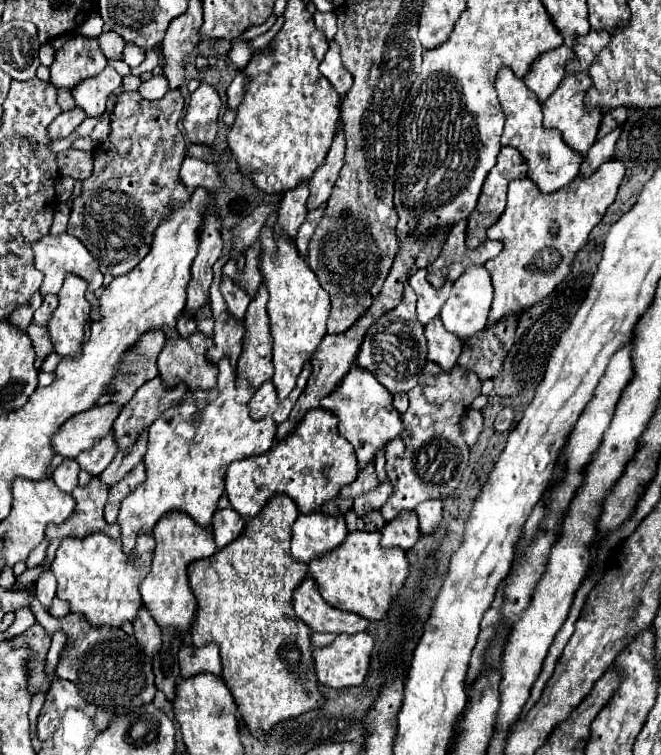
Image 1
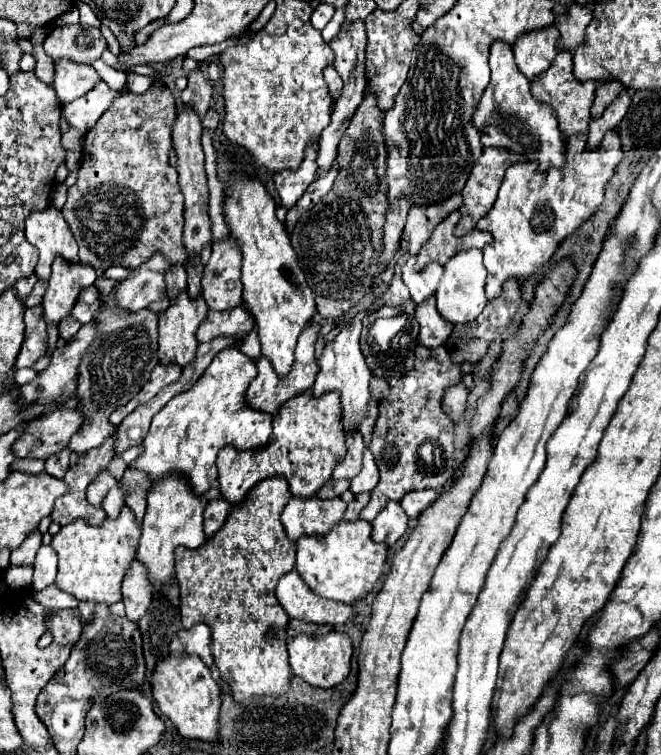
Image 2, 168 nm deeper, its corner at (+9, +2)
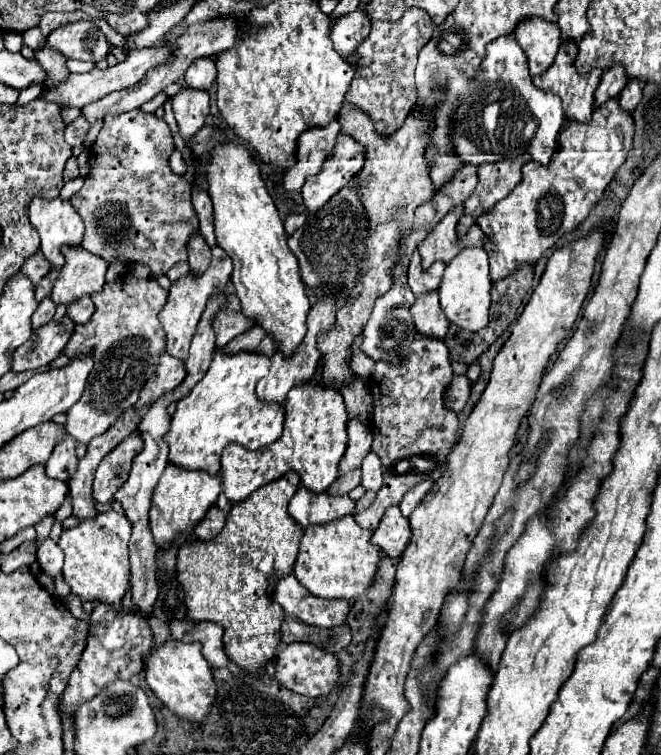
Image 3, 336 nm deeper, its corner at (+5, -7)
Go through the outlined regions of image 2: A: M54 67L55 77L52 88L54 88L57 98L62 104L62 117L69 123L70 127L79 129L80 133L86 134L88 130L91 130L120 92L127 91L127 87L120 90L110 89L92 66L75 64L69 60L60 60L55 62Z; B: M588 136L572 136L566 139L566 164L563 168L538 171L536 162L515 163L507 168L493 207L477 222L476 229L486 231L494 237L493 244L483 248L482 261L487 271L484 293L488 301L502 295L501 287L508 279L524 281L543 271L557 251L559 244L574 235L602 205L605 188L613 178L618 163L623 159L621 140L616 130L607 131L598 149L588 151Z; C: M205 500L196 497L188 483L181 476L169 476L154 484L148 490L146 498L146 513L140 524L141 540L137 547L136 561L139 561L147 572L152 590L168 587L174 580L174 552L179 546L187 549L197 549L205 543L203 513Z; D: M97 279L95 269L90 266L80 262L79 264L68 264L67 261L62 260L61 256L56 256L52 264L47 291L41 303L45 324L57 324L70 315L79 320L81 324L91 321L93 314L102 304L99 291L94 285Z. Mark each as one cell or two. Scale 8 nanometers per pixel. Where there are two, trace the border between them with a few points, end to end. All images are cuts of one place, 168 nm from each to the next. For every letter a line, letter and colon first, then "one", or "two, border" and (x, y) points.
A: two, border (101, 80), (85, 95), (62, 105)
B: one
C: one
D: two, border (93, 284), (90, 284), (78, 294), (71, 314)

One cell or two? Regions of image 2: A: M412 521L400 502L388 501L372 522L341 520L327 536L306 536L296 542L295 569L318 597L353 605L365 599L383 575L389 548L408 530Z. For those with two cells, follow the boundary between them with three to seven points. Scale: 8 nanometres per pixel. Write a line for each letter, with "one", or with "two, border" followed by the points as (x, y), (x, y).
A: two, border (371, 522), (370, 537), (373, 540), (382, 542), (388, 548)

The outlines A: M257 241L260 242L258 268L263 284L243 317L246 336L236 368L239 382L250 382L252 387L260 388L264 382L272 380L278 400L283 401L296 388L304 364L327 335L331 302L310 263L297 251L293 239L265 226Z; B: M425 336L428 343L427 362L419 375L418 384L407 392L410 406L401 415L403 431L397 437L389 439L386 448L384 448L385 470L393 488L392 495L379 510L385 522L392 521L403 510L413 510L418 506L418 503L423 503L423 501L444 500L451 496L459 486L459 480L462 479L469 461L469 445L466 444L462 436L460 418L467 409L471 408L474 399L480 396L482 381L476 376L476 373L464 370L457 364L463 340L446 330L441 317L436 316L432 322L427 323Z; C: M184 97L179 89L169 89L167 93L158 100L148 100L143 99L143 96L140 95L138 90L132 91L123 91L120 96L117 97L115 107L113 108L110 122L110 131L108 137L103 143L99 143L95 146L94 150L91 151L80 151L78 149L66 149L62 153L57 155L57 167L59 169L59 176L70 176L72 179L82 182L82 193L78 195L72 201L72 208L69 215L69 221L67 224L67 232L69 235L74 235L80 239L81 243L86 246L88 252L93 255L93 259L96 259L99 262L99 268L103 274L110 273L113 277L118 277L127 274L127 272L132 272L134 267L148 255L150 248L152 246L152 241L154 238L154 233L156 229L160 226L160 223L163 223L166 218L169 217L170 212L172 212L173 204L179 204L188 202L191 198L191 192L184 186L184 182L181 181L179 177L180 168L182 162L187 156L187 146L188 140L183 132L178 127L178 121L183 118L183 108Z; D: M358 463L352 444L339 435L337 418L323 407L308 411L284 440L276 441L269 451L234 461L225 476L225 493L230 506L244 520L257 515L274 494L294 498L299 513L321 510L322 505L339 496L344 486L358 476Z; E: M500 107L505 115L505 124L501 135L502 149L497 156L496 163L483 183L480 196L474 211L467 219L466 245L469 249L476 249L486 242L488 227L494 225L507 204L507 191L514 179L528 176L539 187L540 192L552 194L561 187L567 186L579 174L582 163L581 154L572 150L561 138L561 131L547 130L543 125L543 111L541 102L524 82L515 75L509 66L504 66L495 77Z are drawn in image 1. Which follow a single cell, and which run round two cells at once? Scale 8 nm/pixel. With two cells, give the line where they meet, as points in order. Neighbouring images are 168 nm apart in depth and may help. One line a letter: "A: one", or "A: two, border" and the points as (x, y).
A: two, border (263, 284), (268, 296), (265, 309), (269, 322), (269, 335), (271, 337), (272, 379)
B: two, border (427, 361), (432, 360), (443, 370), (449, 370), (457, 364)
C: two, border (92, 151), (92, 170), (82, 182)
D: one
E: two, border (503, 146), (513, 146), (521, 154), (527, 164), (527, 175)

